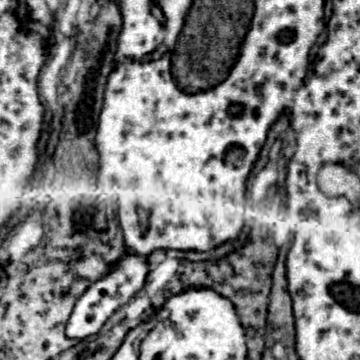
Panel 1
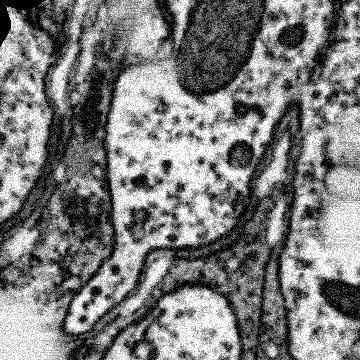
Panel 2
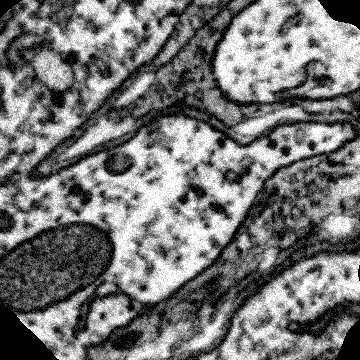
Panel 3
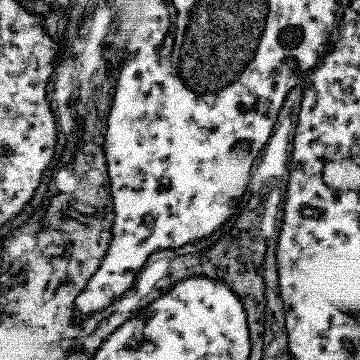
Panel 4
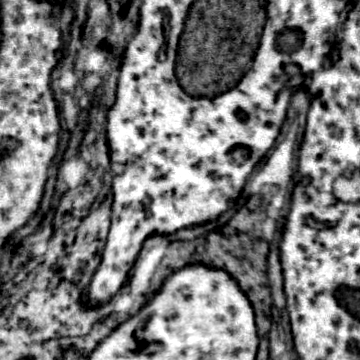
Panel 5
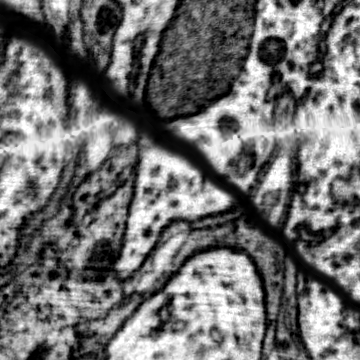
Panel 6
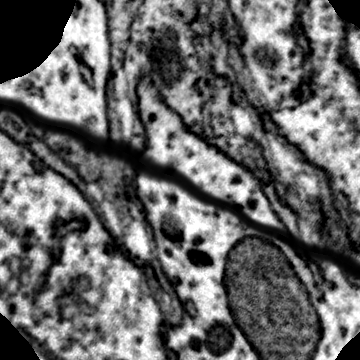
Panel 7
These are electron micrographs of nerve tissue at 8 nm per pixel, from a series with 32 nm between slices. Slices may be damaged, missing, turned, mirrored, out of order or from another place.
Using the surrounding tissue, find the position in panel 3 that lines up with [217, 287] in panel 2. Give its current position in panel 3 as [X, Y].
[215, 79]

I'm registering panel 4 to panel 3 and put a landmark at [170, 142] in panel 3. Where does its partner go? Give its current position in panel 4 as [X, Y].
[212, 202]

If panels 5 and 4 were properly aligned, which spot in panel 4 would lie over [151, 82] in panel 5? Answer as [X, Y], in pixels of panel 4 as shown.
[154, 79]

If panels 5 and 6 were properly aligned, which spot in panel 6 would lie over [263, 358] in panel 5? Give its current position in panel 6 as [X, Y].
[269, 345]

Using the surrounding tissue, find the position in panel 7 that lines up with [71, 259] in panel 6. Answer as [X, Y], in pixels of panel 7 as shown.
[189, 39]

